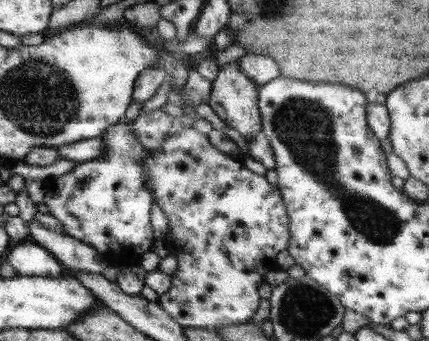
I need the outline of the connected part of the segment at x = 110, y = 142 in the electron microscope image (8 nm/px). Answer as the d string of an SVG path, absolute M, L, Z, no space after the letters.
M116 123L100 137L104 140L107 151L103 157L78 163L77 167L55 179L46 179L43 182L46 194L44 204L48 206L49 215L57 219L62 225L65 235L90 244L101 254L119 253L124 258L123 264L130 266L138 264L143 253L148 253L154 243L152 227L150 227L150 207L155 203L153 192L149 189L146 174L141 165L141 159L146 149L142 143L132 135L131 123Z

